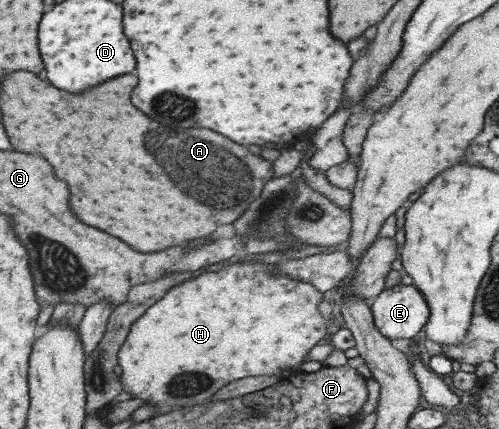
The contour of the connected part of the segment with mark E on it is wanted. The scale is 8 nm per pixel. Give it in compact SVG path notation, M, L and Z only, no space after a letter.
M395 285L383 289L369 302L374 325L388 339L415 336L430 317L422 292L413 285Z

